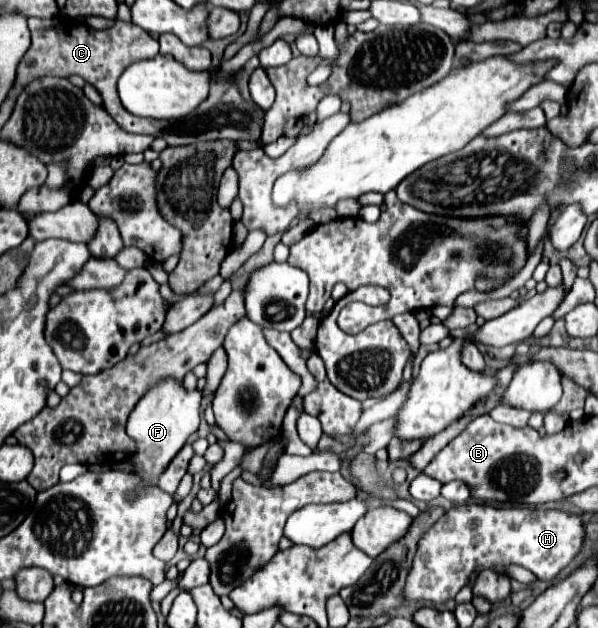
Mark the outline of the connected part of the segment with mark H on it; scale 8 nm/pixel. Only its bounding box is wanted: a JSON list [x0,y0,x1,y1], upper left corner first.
[404,504,582,604]

